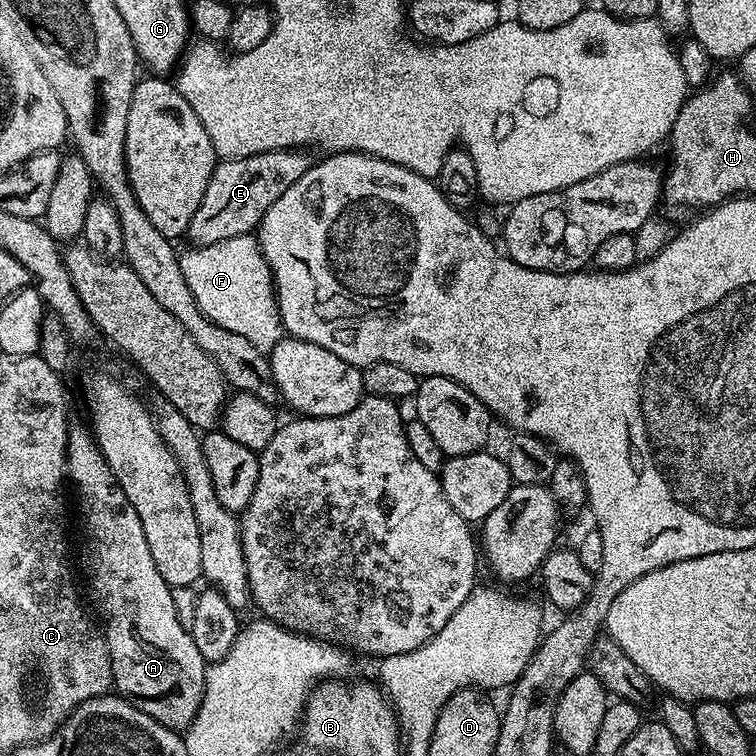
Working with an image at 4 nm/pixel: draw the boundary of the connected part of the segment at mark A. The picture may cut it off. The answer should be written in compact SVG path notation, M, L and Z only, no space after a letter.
M69 427L66 462L67 479L76 483L84 528L92 539L92 549L88 552L88 584L100 611L99 619L110 654L115 691L138 710L150 714L150 718L162 722L162 726L186 730L192 725L202 702L206 662L202 654L198 654L198 646L194 646L191 631L179 620L174 599L171 598L172 587L165 582L162 574L158 574L158 566L154 566L154 557L150 555L150 546L142 530L142 518L138 518L138 510L134 510L130 498L126 498L126 490L122 490L118 478L114 478L114 470L110 470L102 450L96 444L91 427Z

